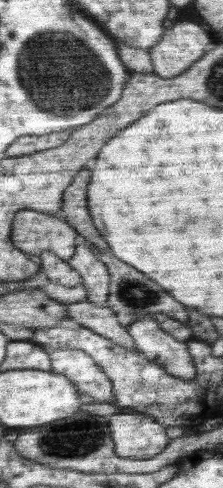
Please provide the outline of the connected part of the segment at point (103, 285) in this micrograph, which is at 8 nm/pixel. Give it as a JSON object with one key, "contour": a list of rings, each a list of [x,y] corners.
{"contour":[[[84,241],[79,242],[76,253],[67,262],[82,275],[86,288],[86,302],[92,305],[107,305],[109,294],[110,273],[92,249]]]}

